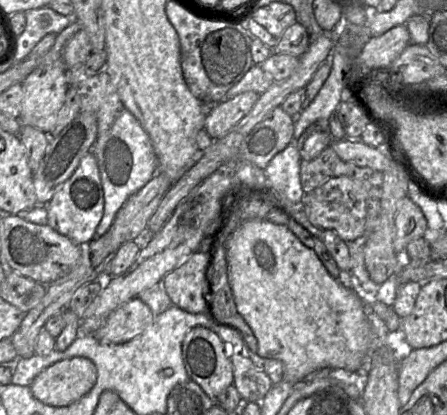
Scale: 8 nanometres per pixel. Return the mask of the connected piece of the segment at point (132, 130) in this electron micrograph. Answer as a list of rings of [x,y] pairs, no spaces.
[[[127,109],[121,111],[107,132],[98,135],[92,153],[100,171],[104,196],[103,216],[95,233],[95,238],[100,238],[109,230],[116,214],[128,198],[143,188],[158,173],[159,165],[148,134]]]

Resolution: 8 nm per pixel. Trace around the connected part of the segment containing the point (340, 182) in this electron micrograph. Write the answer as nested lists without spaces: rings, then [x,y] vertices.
[[[333,177],[304,194],[303,202],[309,221],[324,230],[333,230],[345,242],[362,239],[365,235],[366,189],[356,179]]]

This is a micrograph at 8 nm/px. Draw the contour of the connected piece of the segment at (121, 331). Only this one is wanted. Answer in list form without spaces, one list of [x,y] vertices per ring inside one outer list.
[[[138,297],[122,304],[107,318],[94,334],[107,344],[121,344],[141,335],[152,323],[155,315]]]

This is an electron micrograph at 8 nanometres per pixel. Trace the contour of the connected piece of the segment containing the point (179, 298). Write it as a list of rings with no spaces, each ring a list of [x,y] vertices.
[[[206,248],[184,259],[181,264],[169,272],[162,285],[173,305],[194,314],[212,317],[211,282],[214,250]]]

